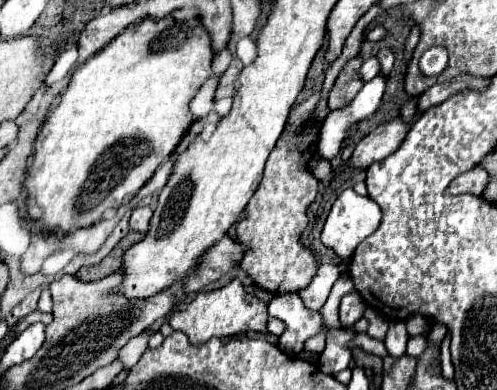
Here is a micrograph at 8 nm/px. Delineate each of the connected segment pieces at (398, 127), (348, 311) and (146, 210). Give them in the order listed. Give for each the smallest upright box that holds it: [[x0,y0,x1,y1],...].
[[350,118,410,168],[340,290,366,328],[130,206,154,234]]

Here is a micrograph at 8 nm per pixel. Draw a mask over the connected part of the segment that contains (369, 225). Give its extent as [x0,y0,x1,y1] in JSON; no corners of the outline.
[322,188,382,262]

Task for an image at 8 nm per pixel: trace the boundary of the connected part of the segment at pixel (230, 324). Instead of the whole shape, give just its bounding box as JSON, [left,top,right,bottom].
[168,278,268,346]

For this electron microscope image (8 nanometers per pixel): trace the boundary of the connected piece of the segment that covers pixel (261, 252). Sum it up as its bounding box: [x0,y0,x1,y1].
[236,122,318,296]

